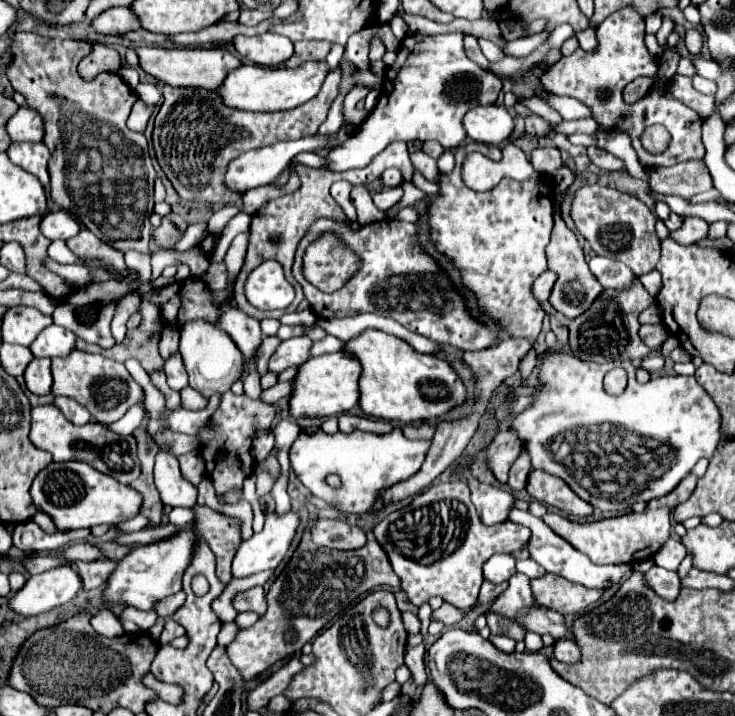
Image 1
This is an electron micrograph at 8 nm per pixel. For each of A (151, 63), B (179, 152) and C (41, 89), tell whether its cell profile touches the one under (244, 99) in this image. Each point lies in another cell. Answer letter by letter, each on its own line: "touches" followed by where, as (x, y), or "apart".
A: touches (228, 73)
B: touches (272, 111)
C: apart

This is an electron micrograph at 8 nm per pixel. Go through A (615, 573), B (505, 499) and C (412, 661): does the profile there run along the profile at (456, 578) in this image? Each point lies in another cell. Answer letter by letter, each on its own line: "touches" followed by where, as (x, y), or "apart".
A: touches (524, 526)
B: touches (476, 509)
C: apart

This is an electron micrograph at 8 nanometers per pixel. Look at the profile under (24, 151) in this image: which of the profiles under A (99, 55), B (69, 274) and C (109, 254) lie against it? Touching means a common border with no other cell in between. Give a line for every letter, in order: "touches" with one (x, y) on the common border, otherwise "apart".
A: apart
B: apart
C: apart

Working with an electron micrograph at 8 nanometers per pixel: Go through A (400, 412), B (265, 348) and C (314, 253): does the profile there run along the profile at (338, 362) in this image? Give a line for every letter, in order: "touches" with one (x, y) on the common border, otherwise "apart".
A: touches (360, 373)
B: apart
C: apart

